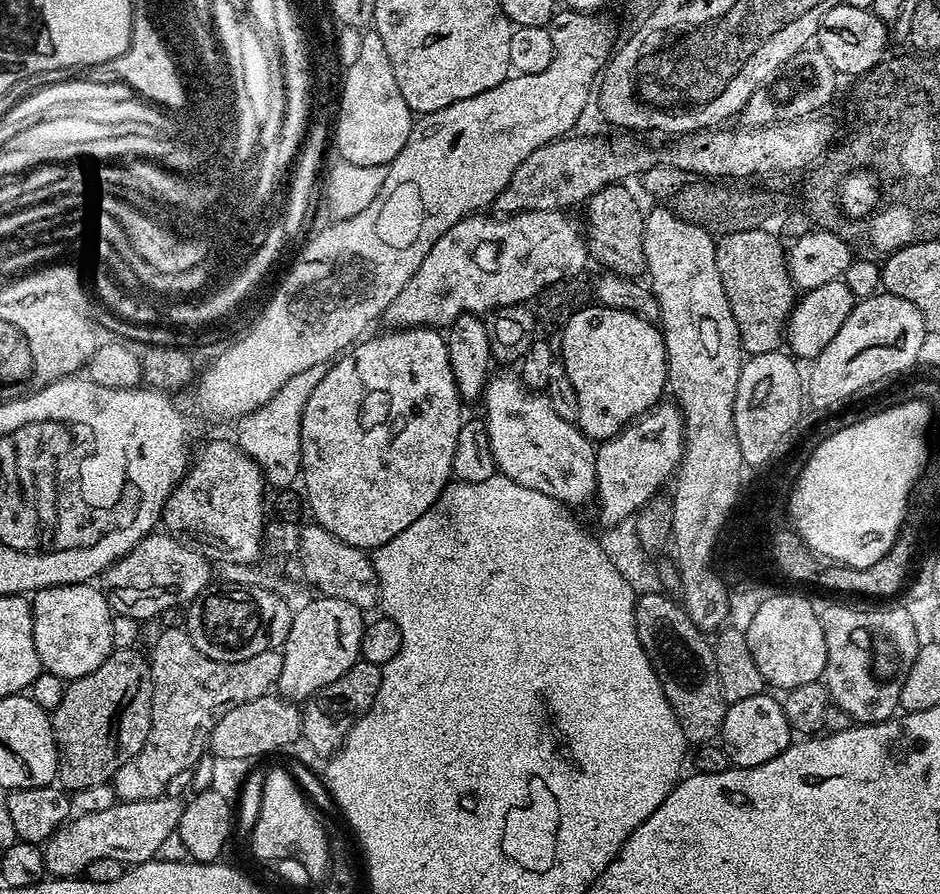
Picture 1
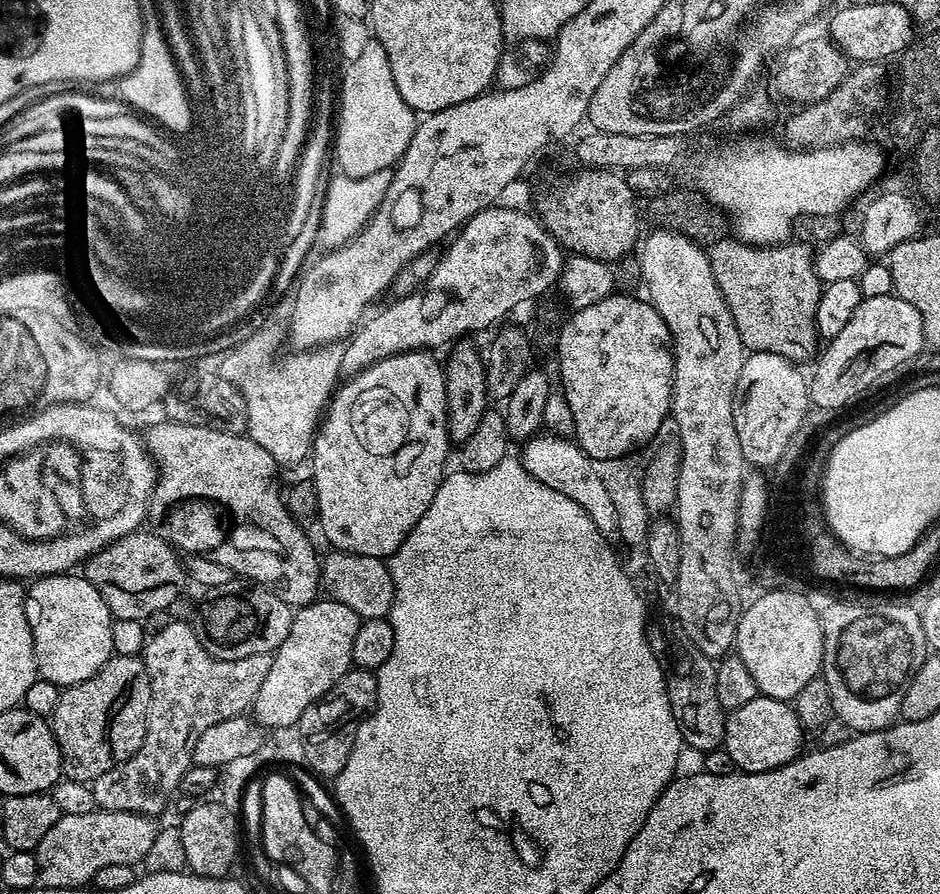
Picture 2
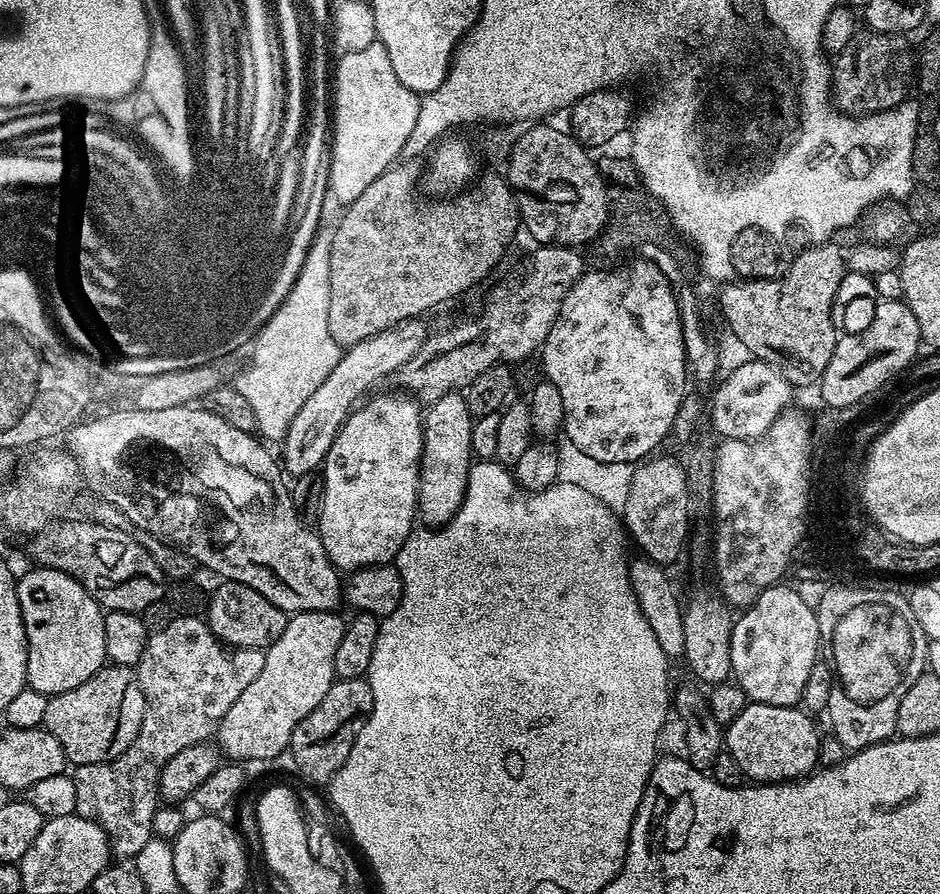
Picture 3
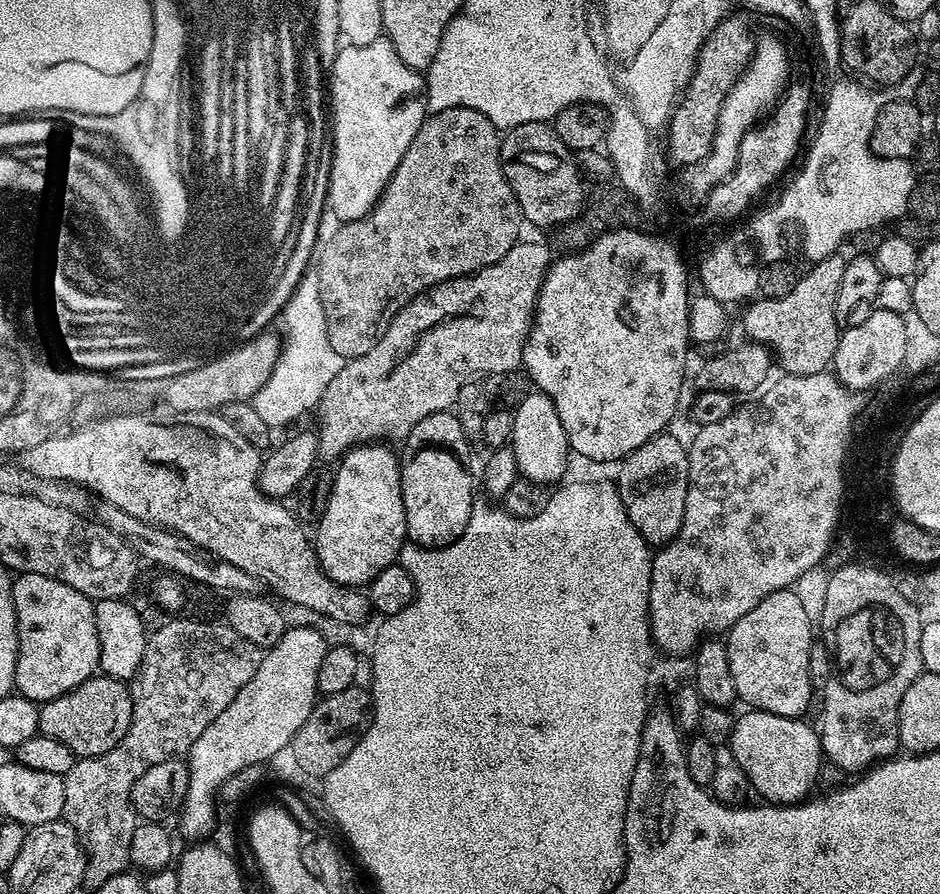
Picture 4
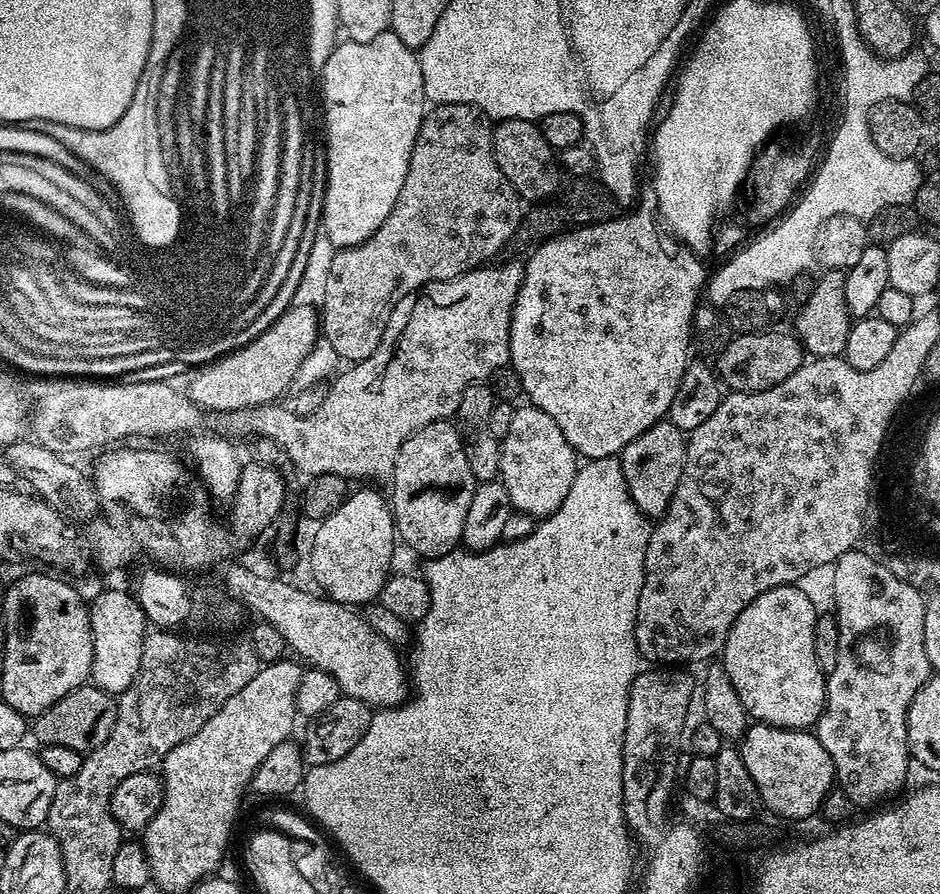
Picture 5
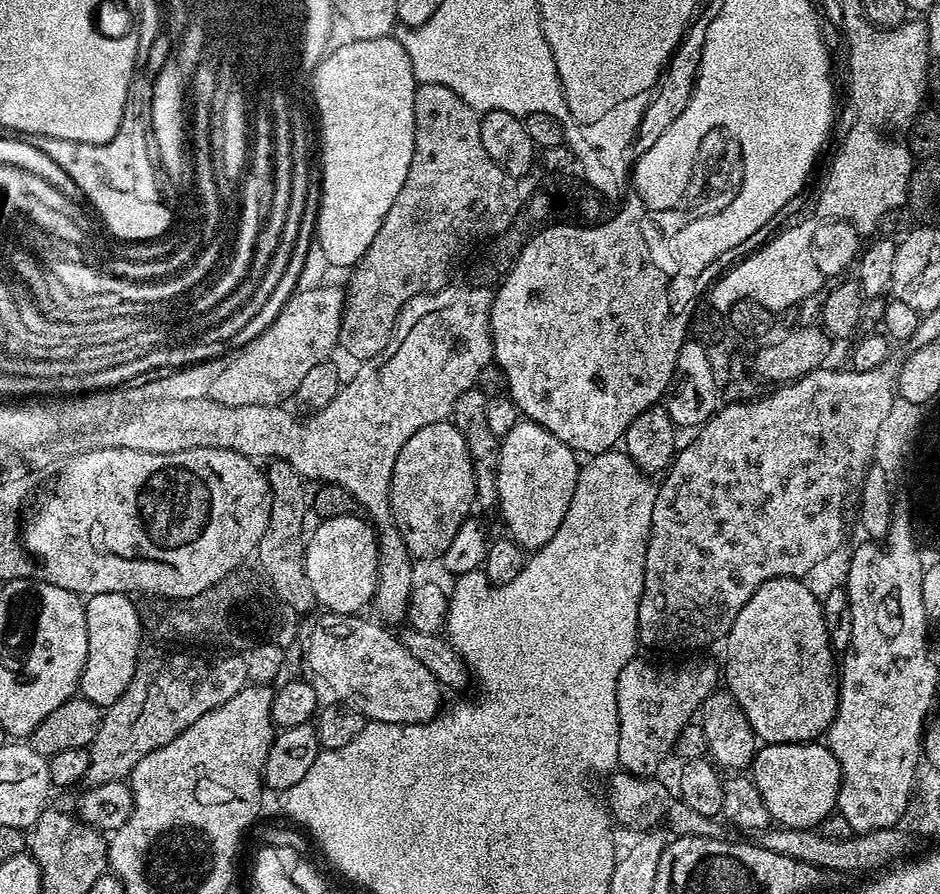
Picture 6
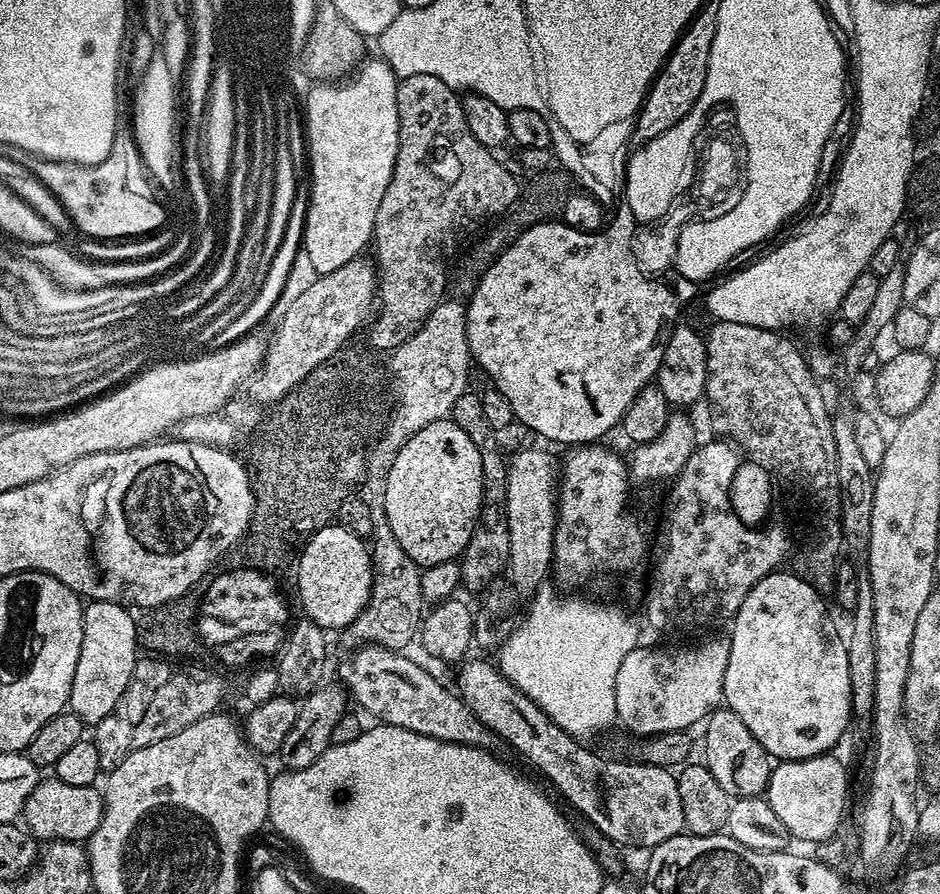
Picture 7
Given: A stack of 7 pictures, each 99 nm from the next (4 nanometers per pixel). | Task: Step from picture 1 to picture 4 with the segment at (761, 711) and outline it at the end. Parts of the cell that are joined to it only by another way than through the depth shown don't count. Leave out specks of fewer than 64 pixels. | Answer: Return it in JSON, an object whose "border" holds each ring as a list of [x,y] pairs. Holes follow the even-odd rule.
{"border":[[[744,710],[736,716],[736,725],[732,728],[730,747],[738,766],[746,770],[751,791],[756,792],[761,801],[770,804],[798,804],[813,795],[812,787],[817,787],[820,779],[822,753],[820,750],[820,733],[815,727],[807,724],[807,719],[794,716],[779,716],[769,712]]]}

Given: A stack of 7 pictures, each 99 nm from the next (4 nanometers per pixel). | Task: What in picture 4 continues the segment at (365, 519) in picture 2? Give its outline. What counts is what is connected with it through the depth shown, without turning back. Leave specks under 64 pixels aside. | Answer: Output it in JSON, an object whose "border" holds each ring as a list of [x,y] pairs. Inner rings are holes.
{"border":[[[367,442],[355,448],[349,448],[339,457],[340,469],[335,469],[332,478],[332,492],[329,495],[328,503],[324,505],[319,513],[318,526],[316,536],[314,532],[314,547],[316,557],[322,566],[325,574],[338,584],[343,584],[345,588],[360,588],[371,584],[372,580],[378,574],[382,574],[382,570],[386,570],[390,565],[397,563],[400,559],[400,550],[406,543],[408,527],[406,526],[406,518],[404,517],[404,503],[402,502],[402,490],[400,489],[400,466],[401,461],[387,448],[384,442]]]}

